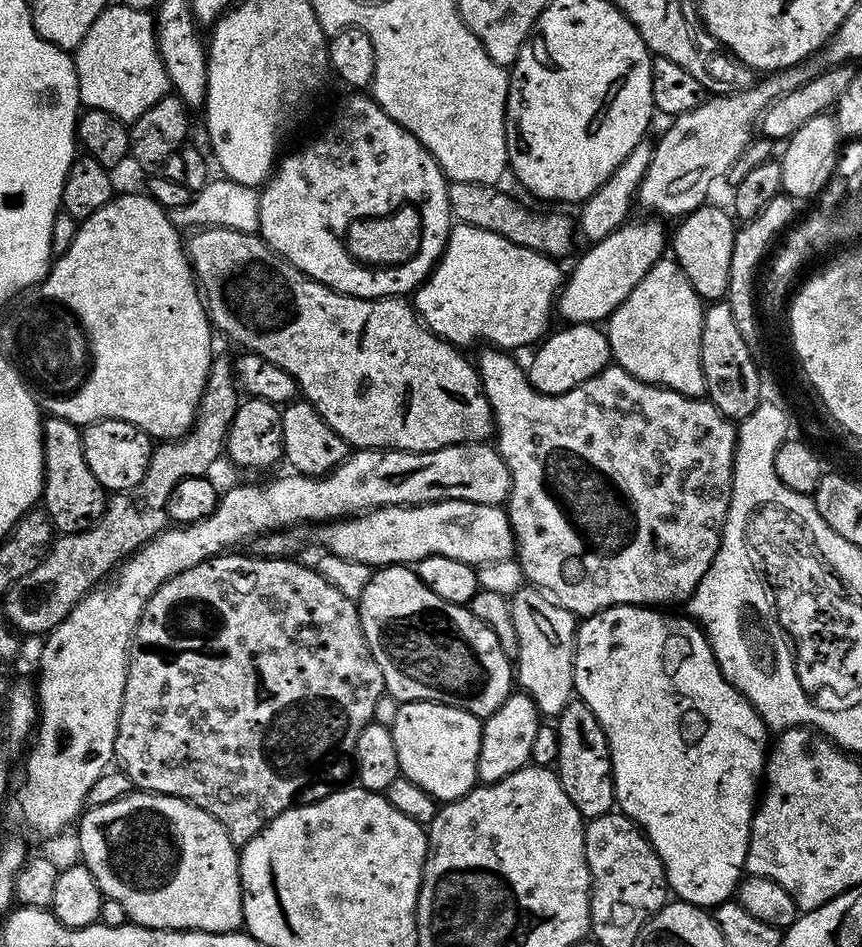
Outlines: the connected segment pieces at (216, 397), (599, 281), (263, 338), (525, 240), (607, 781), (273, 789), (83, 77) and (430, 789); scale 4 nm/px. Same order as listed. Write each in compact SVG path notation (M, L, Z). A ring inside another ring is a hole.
M217 355L208 372L204 397L200 400L192 429L178 440L157 443L142 482L138 482L138 486L130 486L130 490L111 493L98 523L90 525L84 532L60 534L53 539L52 548L46 558L38 562L38 567L30 570L26 578L18 578L18 582L3 593L3 619L25 637L43 637L59 626L73 606L97 587L117 565L164 531L169 523L168 503L174 486L191 476L209 475L208 467L225 451L228 431L241 399L233 357Z
M644 218L625 222L609 234L595 241L592 248L576 264L572 273L567 273L566 283L558 297L558 316L568 324L596 324L607 321L614 309L646 278L650 269L666 252L666 232L659 219Z
M201 227L192 237L187 237L186 251L188 261L192 263L192 270L196 283L202 293L205 308L208 309L208 319L217 333L229 336L236 344L241 344L244 352L253 352L270 362L274 366L282 366L286 374L296 380L299 395L318 410L318 414L342 437L348 445L356 450L395 450L398 452L429 452L455 444L478 444L487 441L493 435L494 425L490 402L480 385L479 371L474 367L471 359L463 356L461 349L455 344L447 344L445 340L434 335L424 325L423 320L416 314L415 307L407 304L407 299L399 296L386 296L378 300L363 300L361 296L345 296L327 288L322 282L311 280L304 276L293 264L286 262L274 249L260 239L259 235L251 232L239 232L229 228Z
M451 181L448 185L448 197L450 198L450 210L453 217L461 224L478 226L482 230L490 230L494 234L502 234L502 238L510 238L518 246L526 246L535 252L543 252L546 256L561 258L572 252L572 235L575 237L578 232L577 225L564 212L552 212L549 216L543 216L540 212L531 212L524 204L519 204L508 192L503 192L503 187L490 184L479 184L478 182Z
M574 698L555 717L554 727L558 734L558 758L554 771L562 782L562 790L566 790L566 798L574 802L585 821L613 811L616 791L612 781L612 759L606 734L598 718L594 718L594 710L590 710L584 700Z
M232 554L212 556L209 560L198 562L198 566L190 566L190 570L182 570L182 574L170 578L146 602L146 606L142 610L142 618L138 622L135 634L132 636L132 646L128 649L126 694L122 698L122 714L118 714L118 738L114 738L114 750L116 751L114 760L118 765L119 771L124 772L126 778L130 778L133 789L141 792L154 792L158 796L182 798L202 810L206 810L206 814L210 814L214 818L218 818L218 822L222 822L226 834L230 834L232 843L242 846L246 842L250 842L250 838L257 836L270 821L278 818L278 814L295 808L297 804L313 804L315 800L326 798L332 792L336 792L339 788L345 787L349 783L350 777L354 772L354 760L350 754L355 753L358 734L362 734L362 730L367 724L373 723L374 702L378 702L378 698L385 695L385 691L382 670L378 670L378 662L374 662L374 658L370 654L370 646L364 637L357 601L351 600L346 594L342 594L338 587L328 582L315 567L309 566L307 568L306 565L292 560L296 558L277 558L259 554L251 554L252 556L228 555Z
M123 2L109 3L100 11L98 18L86 30L86 38L74 49L76 73L78 74L78 90L80 102L84 108L106 110L106 114L114 114L114 118L125 122L137 120L158 98L169 95L170 85L160 51L156 45L156 25L151 11L143 8L131 8Z
M409 700L401 703L398 718L394 718L391 727L401 773L410 778L410 782L418 782L418 786L422 786L422 790L426 790L426 794L430 794L437 802L462 799L478 784L476 767L480 753L481 727L481 717L449 704L435 704L429 700Z

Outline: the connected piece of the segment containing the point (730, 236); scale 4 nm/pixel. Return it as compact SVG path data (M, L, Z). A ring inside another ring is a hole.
M705 202L695 208L687 216L679 221L676 233L670 236L670 252L676 264L682 266L682 274L690 278L690 286L700 295L705 302L720 302L727 297L728 283L730 282L730 254L734 254L734 238L736 237L737 225L733 217L722 209L715 208L712 202Z

